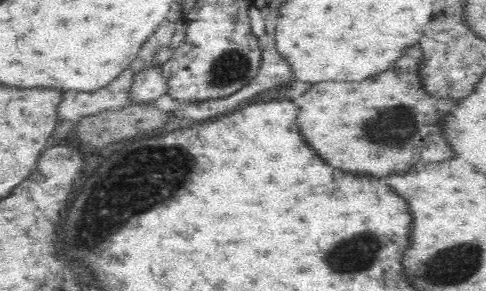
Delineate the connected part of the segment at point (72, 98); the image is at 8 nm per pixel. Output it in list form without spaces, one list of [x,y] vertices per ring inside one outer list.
[[[124,70],[116,80],[98,92],[64,92],[58,106],[60,120],[80,120],[82,116],[101,115],[130,104],[128,94],[132,84],[132,70]]]

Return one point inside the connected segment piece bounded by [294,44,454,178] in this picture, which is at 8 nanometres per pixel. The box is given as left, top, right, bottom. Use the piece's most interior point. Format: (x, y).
(336, 120)

